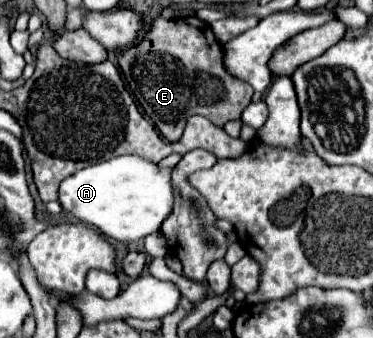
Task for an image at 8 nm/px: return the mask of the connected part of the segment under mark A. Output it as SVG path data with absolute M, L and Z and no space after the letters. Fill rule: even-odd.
M118 156L92 164L62 180L60 204L80 222L96 226L104 236L130 244L158 232L160 224L172 214L172 168L160 168L142 156Z

